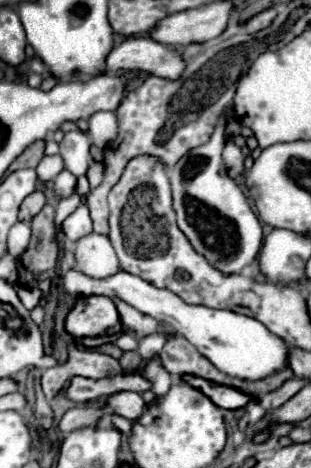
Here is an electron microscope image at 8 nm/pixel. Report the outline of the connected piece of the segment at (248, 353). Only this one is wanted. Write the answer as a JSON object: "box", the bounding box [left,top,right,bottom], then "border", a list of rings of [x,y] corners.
{"box":[62,269,290,381],"border":[[[68,269],[64,275],[64,281],[62,281],[62,289],[72,299],[76,299],[78,295],[80,297],[108,295],[112,299],[120,299],[120,301],[136,307],[138,311],[142,311],[162,323],[168,323],[178,335],[188,339],[206,359],[210,359],[210,363],[218,371],[222,371],[230,377],[258,381],[258,379],[266,379],[266,377],[290,367],[290,363],[288,363],[290,347],[280,337],[272,335],[258,319],[240,315],[234,311],[226,311],[226,309],[220,311],[220,309],[208,309],[202,305],[188,305],[176,293],[172,293],[168,289],[158,289],[158,287],[142,281],[136,275],[128,275],[126,271],[118,271],[116,275],[106,277],[106,279],[94,279],[78,269]]]}

